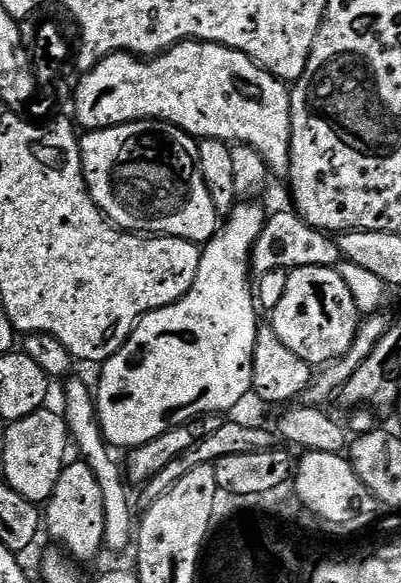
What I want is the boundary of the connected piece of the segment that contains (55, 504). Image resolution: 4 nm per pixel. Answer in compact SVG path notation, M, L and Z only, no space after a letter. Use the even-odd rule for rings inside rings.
M73 459L66 464L65 470L59 475L59 483L55 483L55 491L44 506L43 525L47 533L50 533L58 541L54 542L78 563L89 561L97 552L102 552L105 544L103 494L99 491L99 483L95 483L95 475L91 475L91 467L87 467L84 461Z

